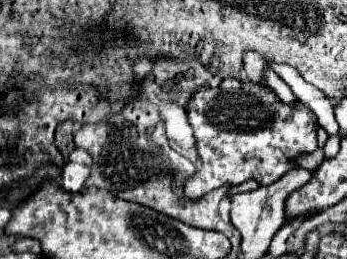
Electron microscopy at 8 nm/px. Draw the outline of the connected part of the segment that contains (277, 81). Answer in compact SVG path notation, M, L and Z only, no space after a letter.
M267 69L265 71L265 75L263 75L263 79L265 79L265 83L277 93L277 97L285 103L285 105L289 105L289 107L297 107L297 103L299 103L299 99L295 97L295 93L291 91L291 87L273 71L273 69Z

